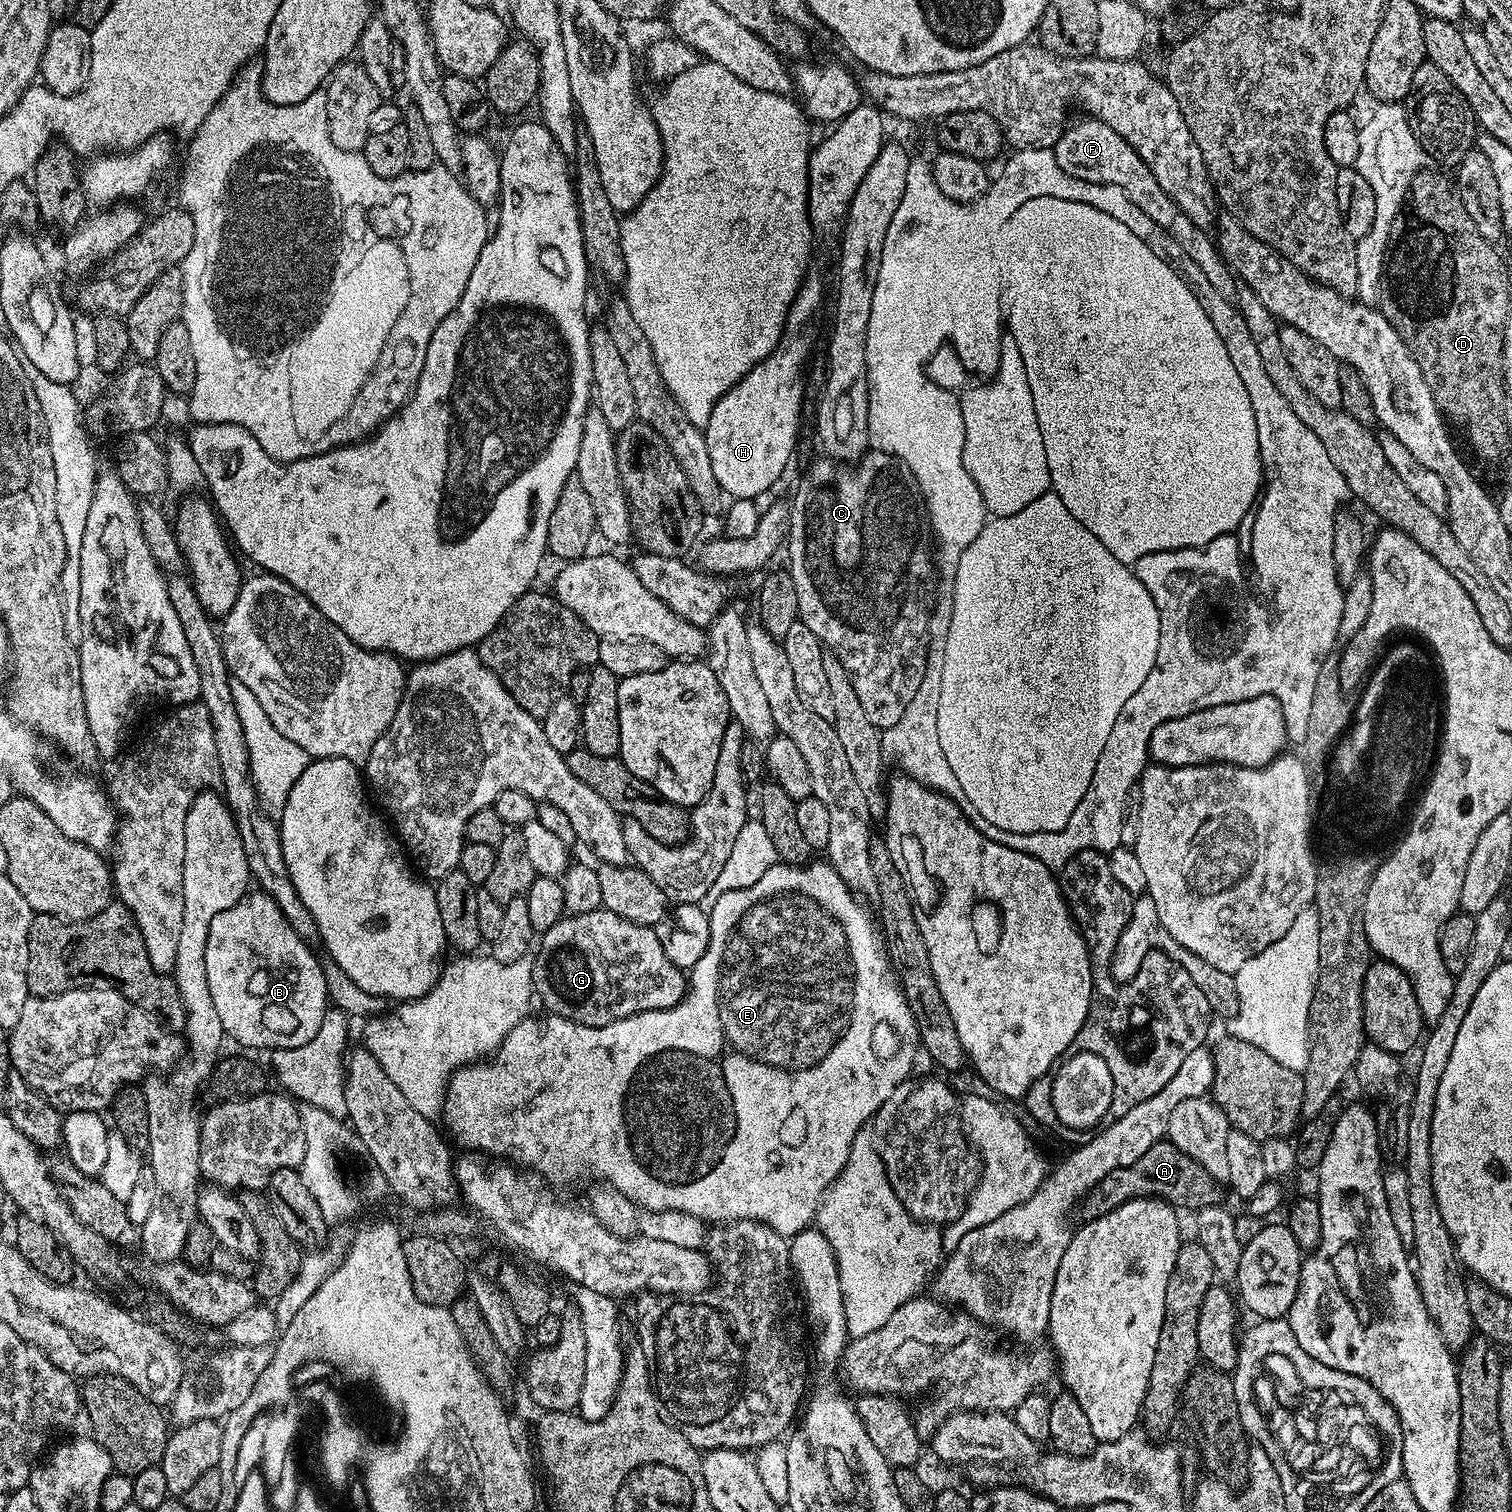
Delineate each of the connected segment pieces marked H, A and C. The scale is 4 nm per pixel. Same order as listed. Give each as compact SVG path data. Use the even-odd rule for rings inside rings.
M815 274L805 276L791 310L780 347L775 348L762 362L755 364L739 382L714 406L702 431L706 438L706 450L710 450L710 463L714 478L718 478L721 493L737 500L756 500L768 492L780 480L780 475L792 460L796 448L796 435L800 432L800 411L804 408L804 359L816 344L816 315L824 304L824 284Z
M1165 1138L1159 1140L1154 1146L1150 1146L1150 1150L1142 1154L1142 1158L1121 1168L1110 1170L1110 1174L1106 1174L1102 1182L1098 1182L1089 1190L1082 1204L1082 1212L1084 1208L1085 1217L1093 1220L1118 1210L1118 1206L1126 1202L1147 1196L1151 1196L1154 1200L1165 1200L1167 1204L1173 1206L1185 1204L1186 1207L1192 1208L1191 1210L1215 1208L1223 1201L1220 1200L1224 1196L1223 1191L1225 1192L1225 1189L1221 1181L1206 1174L1206 1170L1202 1170L1202 1166L1198 1166L1198 1162L1190 1158L1190 1154L1182 1154L1178 1146L1174 1146L1171 1140Z
M869 450L855 462L841 462L820 458L812 465L808 473L800 480L796 488L796 497L791 497L792 517L788 519L788 539L786 553L788 564L786 571L794 578L794 590L798 590L798 614L800 621L819 638L827 651L832 652L846 666L846 674L850 674L850 682L854 682L854 690L862 701L864 713L870 722L881 730L893 728L906 714L906 706L910 706L910 698L918 694L918 686L922 686L924 672L924 624L928 624L928 592L932 592L932 568L928 568L928 532L924 532L922 518L922 496L919 482L910 470L910 466L890 453Z

